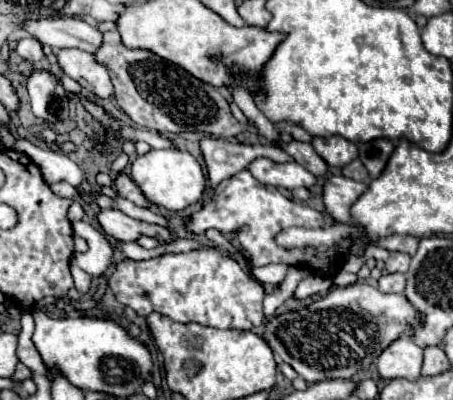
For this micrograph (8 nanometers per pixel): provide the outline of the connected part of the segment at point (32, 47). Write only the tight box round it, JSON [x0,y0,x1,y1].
[16,37,44,63]

